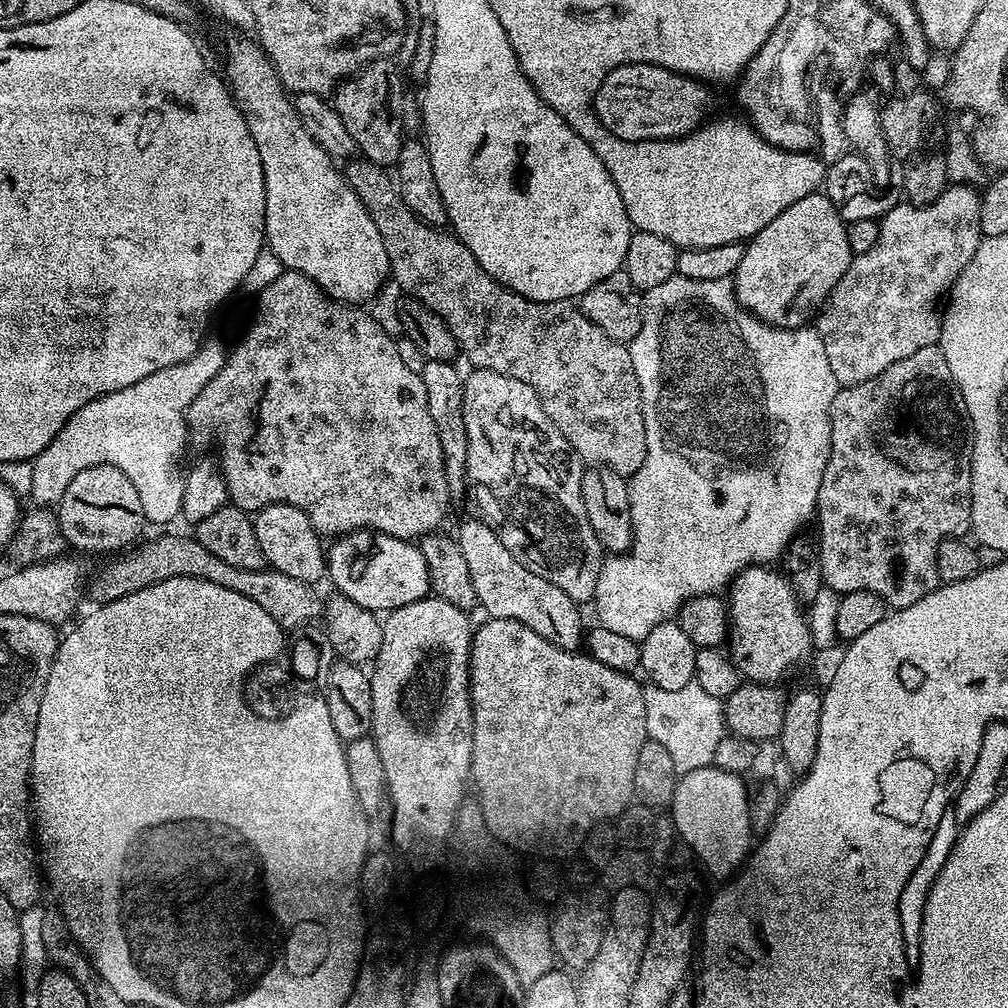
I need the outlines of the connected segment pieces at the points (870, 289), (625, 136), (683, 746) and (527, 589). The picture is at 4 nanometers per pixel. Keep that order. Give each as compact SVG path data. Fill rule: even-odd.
M952 184L944 189L933 204L909 204L897 202L880 217L877 241L865 253L853 255L846 274L835 284L826 301L832 307L824 317L819 317L818 331L824 339L826 358L830 358L830 370L837 385L847 386L866 382L886 366L910 358L914 350L936 344L940 338L942 297L978 250L982 239L980 230L980 197L975 187Z
M623 64L606 78L602 78L602 86L597 90L592 104L596 108L596 116L614 134L631 144L641 142L672 142L677 138L688 138L692 131L704 120L708 112L708 92L701 81L683 76L681 72L671 72L657 64Z
M694 682L682 686L682 690L645 687L644 701L648 738L666 746L677 773L683 774L712 764L714 750L718 750L718 742L722 742L726 735L724 701L714 698L714 694L706 694L706 690Z
M480 518L468 520L459 528L456 539L466 557L479 607L484 607L491 619L522 622L522 626L530 626L534 634L542 634L542 638L554 642L559 648L576 650L581 647L586 636L586 624L580 621L581 605L570 598L566 590L558 590L554 582L546 582L546 578L518 562L518 558L502 546L502 540L492 525Z

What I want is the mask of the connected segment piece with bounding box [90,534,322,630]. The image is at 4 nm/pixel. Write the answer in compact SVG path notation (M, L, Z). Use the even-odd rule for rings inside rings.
M192 534L160 536L157 540L147 540L135 550L125 551L119 558L109 559L112 561L101 570L100 580L93 584L91 581L90 584L90 592L97 596L97 601L117 600L126 594L134 594L134 590L166 582L166 578L185 576L218 582L218 586L226 586L226 590L238 590L238 594L254 598L254 602L258 602L258 606L262 606L262 610L266 610L266 614L270 614L270 618L274 618L274 622L278 622L285 630L296 628L299 624L308 624L315 616L317 619L321 615L322 600L316 597L317 589L298 578L290 578L290 574L282 574L277 568L265 566L258 570L242 570L238 566L230 566L230 562L222 562L222 558L210 554L210 550L206 550L206 546L202 546L202 542L198 542Z

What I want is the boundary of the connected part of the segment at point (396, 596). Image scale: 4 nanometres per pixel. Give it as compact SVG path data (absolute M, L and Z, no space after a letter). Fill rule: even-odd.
M365 530L349 532L333 544L336 545L326 552L327 579L332 579L337 593L358 602L366 610L387 614L429 595L432 574L426 558L422 558L422 550L413 541Z

